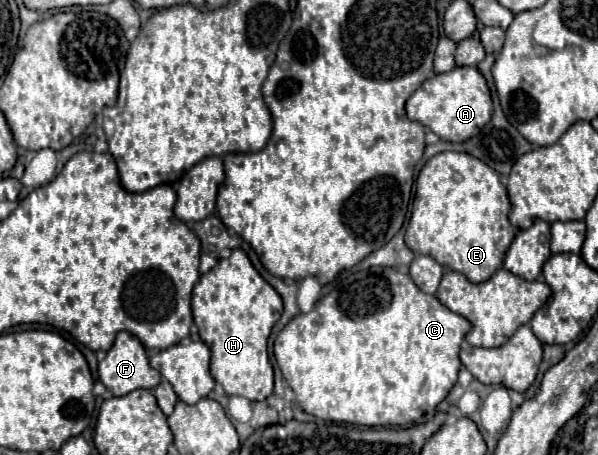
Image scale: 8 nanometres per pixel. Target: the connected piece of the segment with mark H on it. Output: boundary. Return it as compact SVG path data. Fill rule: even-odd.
M232 250L232 256L226 260L218 260L218 264L208 272L202 274L198 284L192 292L192 314L194 324L198 326L202 342L210 348L210 374L212 378L222 384L224 392L228 396L244 396L250 402L262 402L272 394L274 388L274 372L268 360L266 340L270 336L270 330L274 322L282 314L282 298L280 294L254 270L248 256L242 250Z

